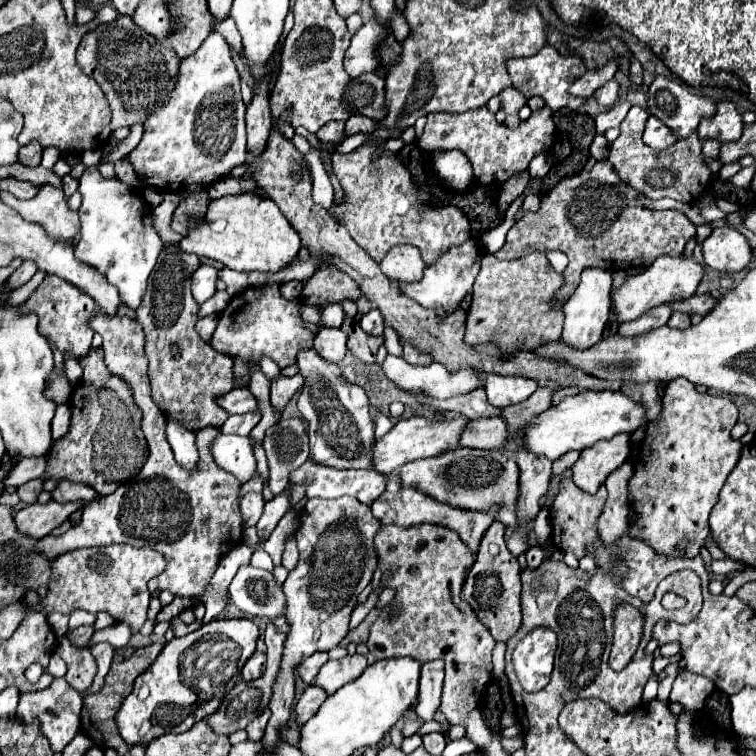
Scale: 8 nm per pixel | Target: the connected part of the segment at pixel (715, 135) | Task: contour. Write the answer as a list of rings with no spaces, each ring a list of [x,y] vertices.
[[[724,100],[718,104],[716,116],[712,120],[702,120],[700,128],[698,128],[698,136],[700,140],[712,138],[718,142],[736,142],[742,136],[742,116],[738,114],[738,110],[734,108],[734,104],[730,100]]]

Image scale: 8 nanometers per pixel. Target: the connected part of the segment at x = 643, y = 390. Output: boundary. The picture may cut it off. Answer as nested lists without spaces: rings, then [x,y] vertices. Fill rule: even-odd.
[[[626,382],[622,386],[622,392],[626,396],[632,396],[632,400],[640,400],[640,404],[646,406],[646,420],[658,420],[662,412],[662,404],[658,398],[658,388],[654,382],[646,384],[630,384]]]

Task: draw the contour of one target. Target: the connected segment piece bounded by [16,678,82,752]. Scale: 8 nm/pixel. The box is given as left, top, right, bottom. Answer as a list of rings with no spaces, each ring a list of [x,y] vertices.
[[[54,678],[52,686],[40,692],[28,692],[20,696],[18,712],[16,716],[30,722],[30,720],[40,720],[44,736],[50,740],[50,746],[54,752],[62,752],[64,746],[80,732],[80,710],[82,710],[82,694],[76,692],[64,678]]]

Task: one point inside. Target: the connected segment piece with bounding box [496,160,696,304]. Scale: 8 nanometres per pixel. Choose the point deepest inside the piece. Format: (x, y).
(593, 217)

